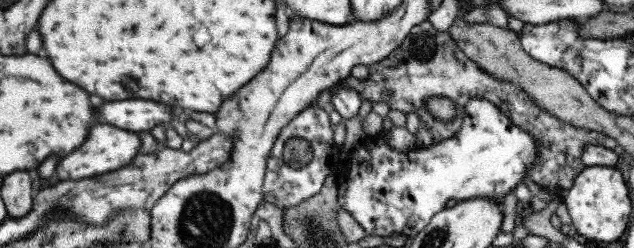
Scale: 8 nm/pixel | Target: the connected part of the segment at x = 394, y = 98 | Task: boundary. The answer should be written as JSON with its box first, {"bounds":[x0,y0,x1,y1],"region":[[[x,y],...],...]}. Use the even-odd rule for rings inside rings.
{"bounds":[310,20,617,190],"region":[[[428,20],[422,21],[410,30],[401,44],[391,51],[378,63],[369,65],[370,76],[367,80],[360,81],[352,75],[342,79],[342,82],[332,85],[330,89],[323,91],[310,106],[320,106],[324,109],[331,108],[331,95],[340,86],[350,86],[360,92],[363,100],[369,99],[372,103],[386,102],[389,110],[396,109],[402,113],[416,112],[419,121],[426,124],[432,135],[433,143],[440,143],[450,139],[453,133],[453,122],[440,122],[425,106],[427,99],[433,95],[447,97],[455,103],[456,117],[464,115],[464,103],[474,98],[490,100],[500,112],[508,116],[508,119],[516,126],[522,127],[524,132],[530,134],[536,140],[536,146],[540,146],[540,159],[536,161],[536,167],[530,169],[530,179],[545,189],[569,190],[573,181],[586,169],[582,164],[582,153],[586,145],[600,145],[610,150],[617,146],[616,141],[610,139],[595,139],[596,133],[590,128],[579,128],[571,123],[560,121],[556,115],[544,111],[528,94],[521,90],[515,83],[496,79],[481,69],[481,67],[468,59],[463,51],[456,45],[449,32],[437,32]]]}

